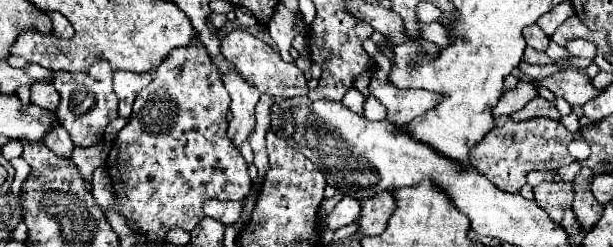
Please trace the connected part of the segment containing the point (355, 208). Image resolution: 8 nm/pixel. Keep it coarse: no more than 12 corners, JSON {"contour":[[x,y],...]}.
{"contour":[[345,195],[325,217],[327,229],[355,221],[359,199]]}

